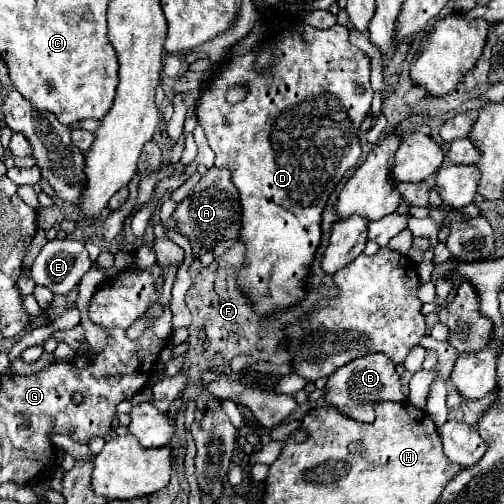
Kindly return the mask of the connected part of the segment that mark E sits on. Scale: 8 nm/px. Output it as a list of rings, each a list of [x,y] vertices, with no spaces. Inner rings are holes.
[[[49,240],[31,266],[35,284],[49,288],[53,294],[69,294],[79,280],[91,270],[93,262],[83,246],[75,240]]]

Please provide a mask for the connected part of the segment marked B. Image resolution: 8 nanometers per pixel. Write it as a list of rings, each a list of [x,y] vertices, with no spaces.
[[[367,354],[363,358],[349,362],[347,366],[329,376],[325,400],[343,412],[347,410],[345,414],[359,422],[373,422],[375,412],[359,412],[359,408],[363,404],[373,404],[377,400],[403,400],[401,378],[395,372],[395,364],[389,358],[385,358],[385,354]]]

